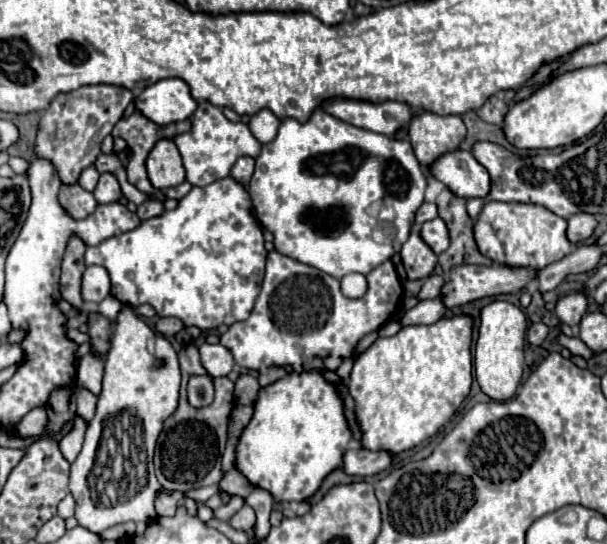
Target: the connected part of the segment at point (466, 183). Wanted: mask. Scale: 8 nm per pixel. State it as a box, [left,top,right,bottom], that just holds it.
[431,149,491,199]

